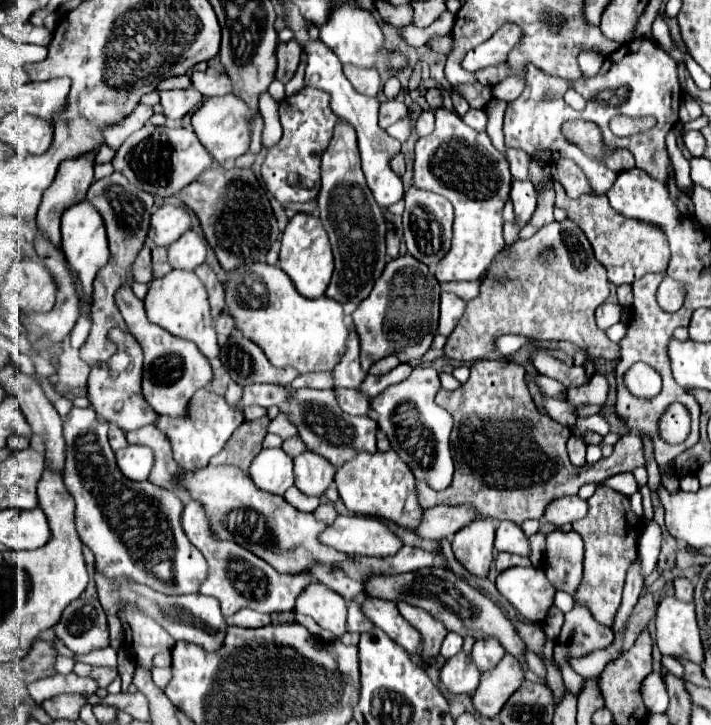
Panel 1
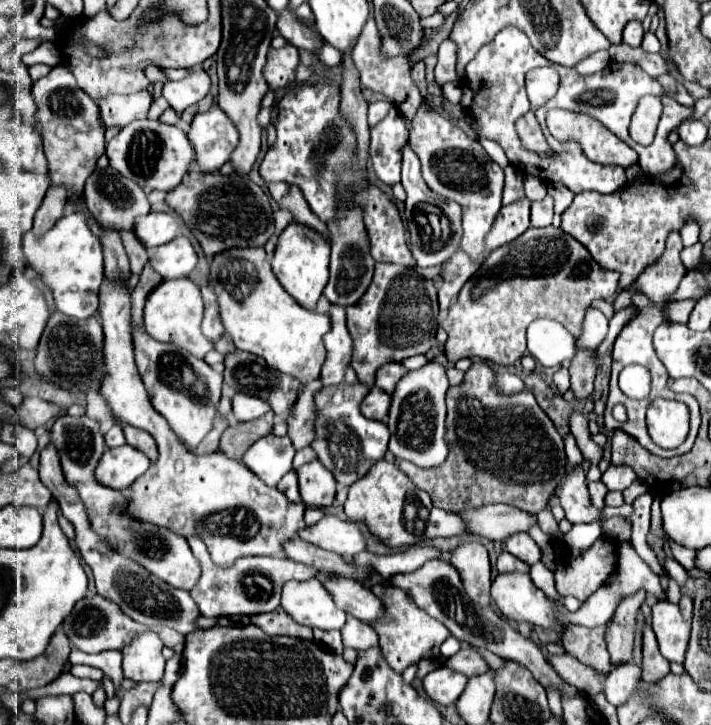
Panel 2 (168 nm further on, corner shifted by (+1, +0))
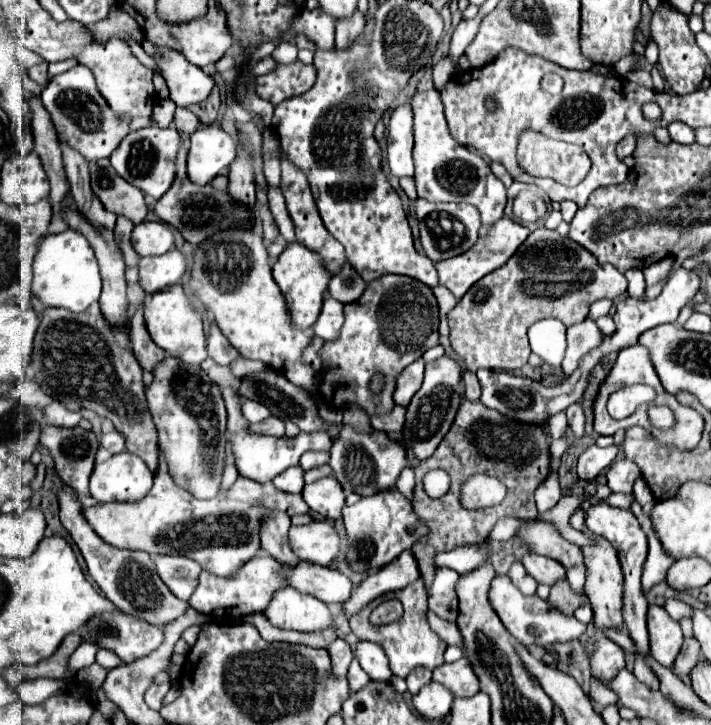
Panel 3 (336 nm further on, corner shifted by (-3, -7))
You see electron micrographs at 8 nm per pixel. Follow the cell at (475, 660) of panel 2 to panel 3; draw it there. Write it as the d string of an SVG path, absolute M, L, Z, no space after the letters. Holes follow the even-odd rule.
M460 658L458 662L452 662L452 664L438 666L434 670L432 680L438 684L444 684L444 688L454 692L456 698L470 698L480 690L478 678L466 658Z

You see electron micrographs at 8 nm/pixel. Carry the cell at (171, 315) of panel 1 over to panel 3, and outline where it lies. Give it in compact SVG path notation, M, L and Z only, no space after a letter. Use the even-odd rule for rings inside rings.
M182 286L164 288L156 294L146 294L144 298L144 320L152 340L166 350L168 356L176 356L186 364L200 364L208 358L206 354L206 338L202 330L202 316L192 308L190 300L186 298Z

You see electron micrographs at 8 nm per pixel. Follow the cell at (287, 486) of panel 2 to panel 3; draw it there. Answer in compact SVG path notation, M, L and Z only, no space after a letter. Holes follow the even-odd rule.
M290 466L288 470L284 470L282 474L278 474L272 484L278 488L278 490L284 490L284 492L302 492L304 488L304 470L300 466Z

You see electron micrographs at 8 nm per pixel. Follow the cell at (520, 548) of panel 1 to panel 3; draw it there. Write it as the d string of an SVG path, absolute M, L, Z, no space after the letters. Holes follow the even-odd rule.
M528 554L522 558L522 564L526 566L528 574L532 574L532 578L538 584L548 584L554 586L556 582L566 578L566 568L552 560L552 558L544 558L544 556L536 556L536 554Z

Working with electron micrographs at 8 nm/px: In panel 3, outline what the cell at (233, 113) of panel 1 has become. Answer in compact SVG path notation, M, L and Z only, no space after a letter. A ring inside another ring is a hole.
M202 126L190 136L190 150L188 150L188 178L194 184L208 184L214 176L224 174L230 162L236 158L236 138L222 130L220 126Z

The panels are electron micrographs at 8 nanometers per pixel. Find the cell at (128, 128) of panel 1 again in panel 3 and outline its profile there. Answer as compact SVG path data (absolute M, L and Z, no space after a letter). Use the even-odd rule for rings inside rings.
M42 6L38 8L34 12L34 28L30 26L26 28L30 36L26 48L40 54L46 62L60 62L66 58L76 58L80 64L88 66L96 78L100 94L108 100L110 108L116 114L146 116L146 118L152 114L152 106L154 106L152 72L130 52L124 40L120 40L118 36L112 36L106 42L92 40L92 32L88 32L88 28L83 24L72 20L58 23L50 18L50 14Z

